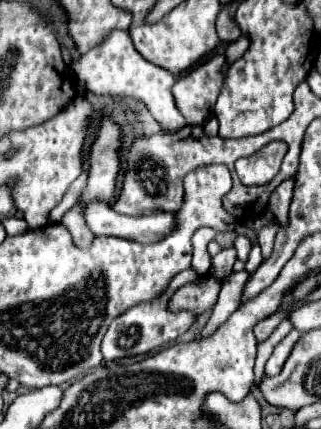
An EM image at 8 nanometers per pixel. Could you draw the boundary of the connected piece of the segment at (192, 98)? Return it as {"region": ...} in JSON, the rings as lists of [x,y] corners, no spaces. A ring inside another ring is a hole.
{"region":[[[215,55],[191,70],[176,78],[175,103],[189,125],[203,125],[211,117],[213,105],[221,93],[227,61],[223,55]]]}

